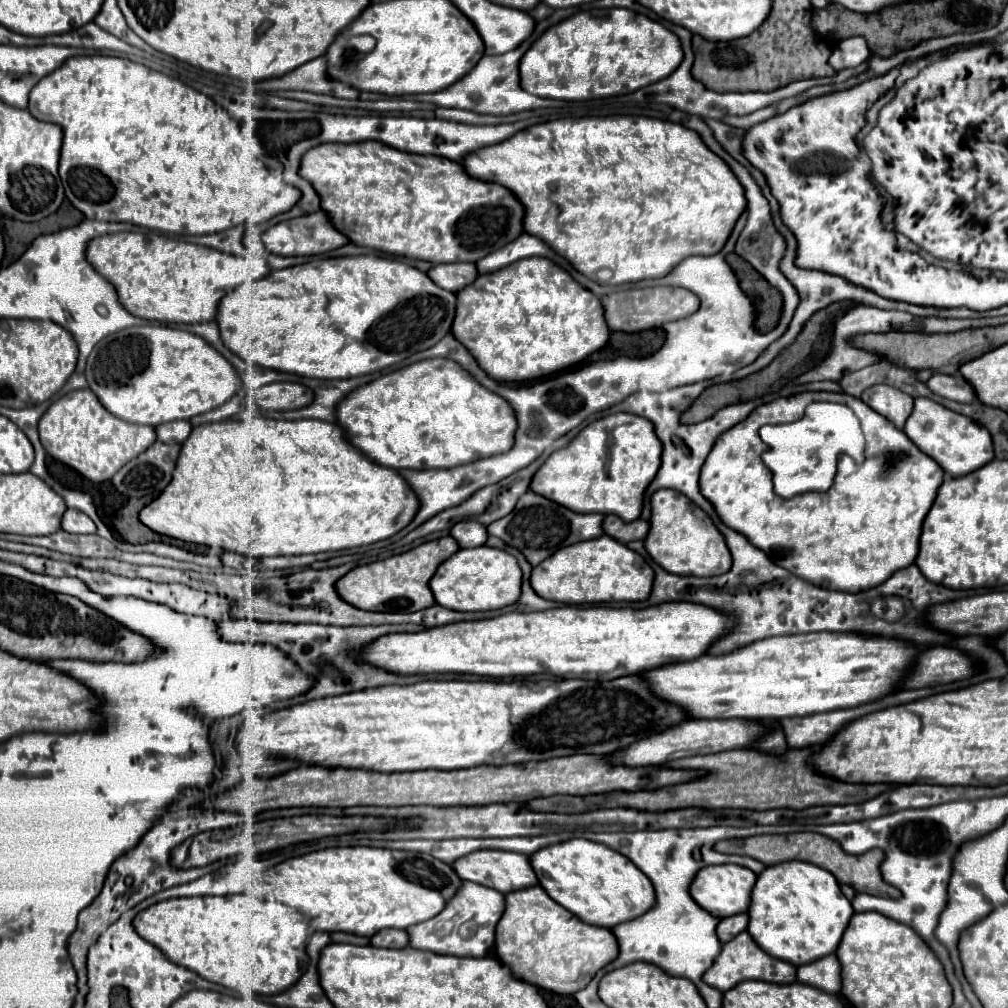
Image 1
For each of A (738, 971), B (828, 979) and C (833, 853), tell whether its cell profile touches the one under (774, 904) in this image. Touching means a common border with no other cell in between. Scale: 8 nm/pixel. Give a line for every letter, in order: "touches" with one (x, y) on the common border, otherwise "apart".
A: touches (769, 953)
B: touches (816, 959)
C: touches (810, 863)

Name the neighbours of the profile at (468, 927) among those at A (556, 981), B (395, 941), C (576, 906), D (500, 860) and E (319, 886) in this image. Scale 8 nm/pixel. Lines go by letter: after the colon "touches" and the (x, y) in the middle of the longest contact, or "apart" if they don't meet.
A: touches (498, 920)
B: touches (408, 936)
C: apart
D: touches (486, 886)
E: touches (441, 911)

